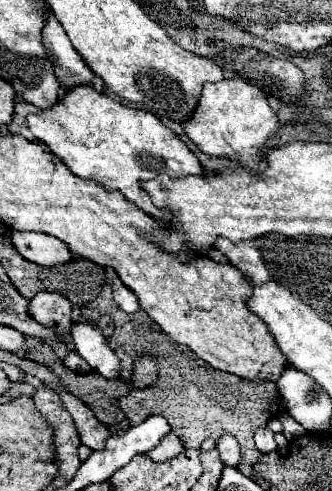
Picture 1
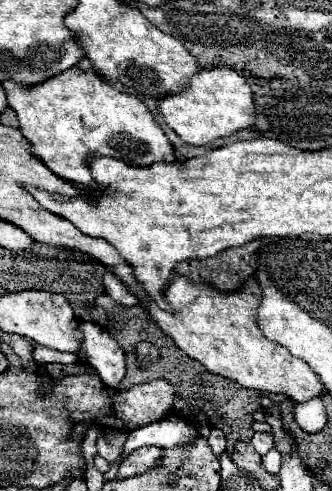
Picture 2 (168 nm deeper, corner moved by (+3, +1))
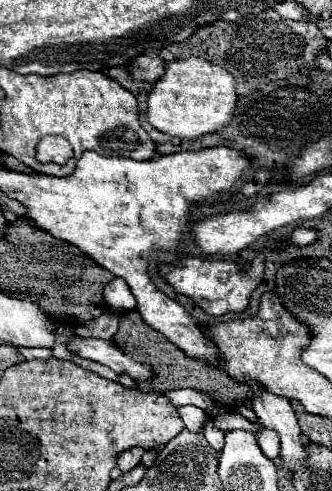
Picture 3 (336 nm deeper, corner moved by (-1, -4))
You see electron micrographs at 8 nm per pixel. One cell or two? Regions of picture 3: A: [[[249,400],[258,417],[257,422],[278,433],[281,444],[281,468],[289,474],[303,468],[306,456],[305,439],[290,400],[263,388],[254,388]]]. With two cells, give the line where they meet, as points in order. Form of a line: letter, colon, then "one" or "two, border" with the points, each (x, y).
A: one

